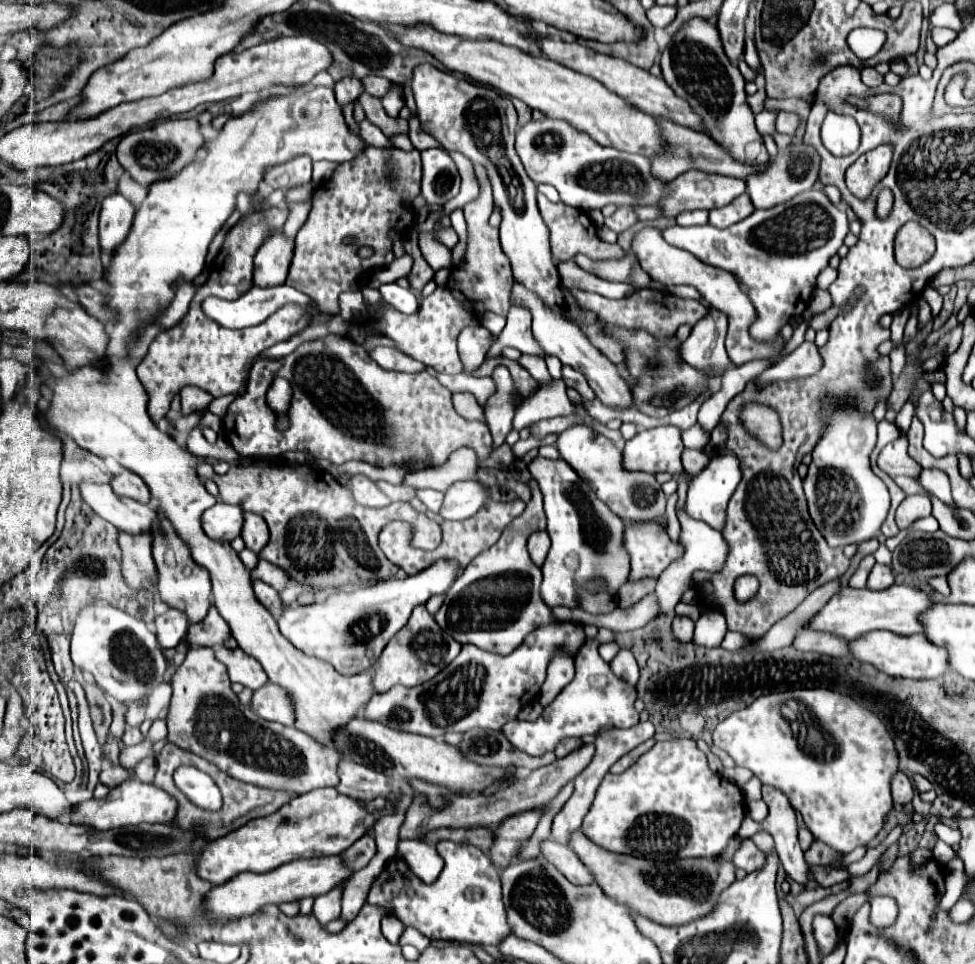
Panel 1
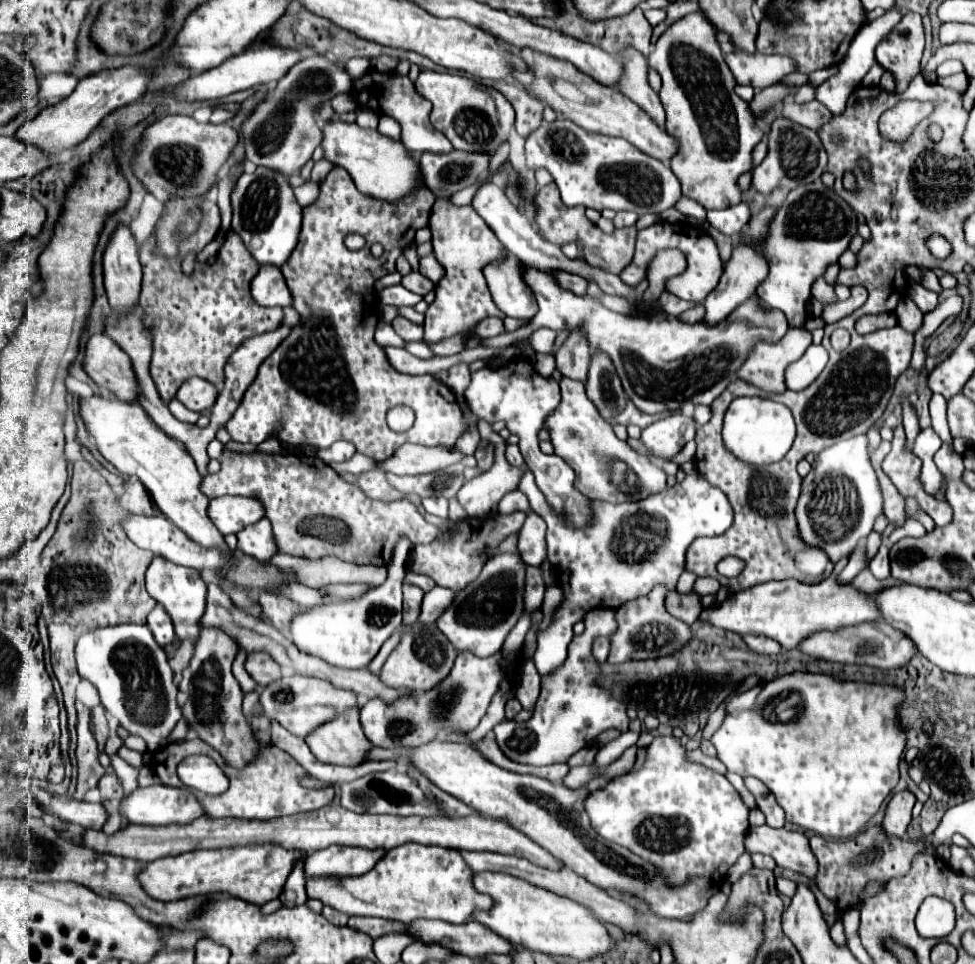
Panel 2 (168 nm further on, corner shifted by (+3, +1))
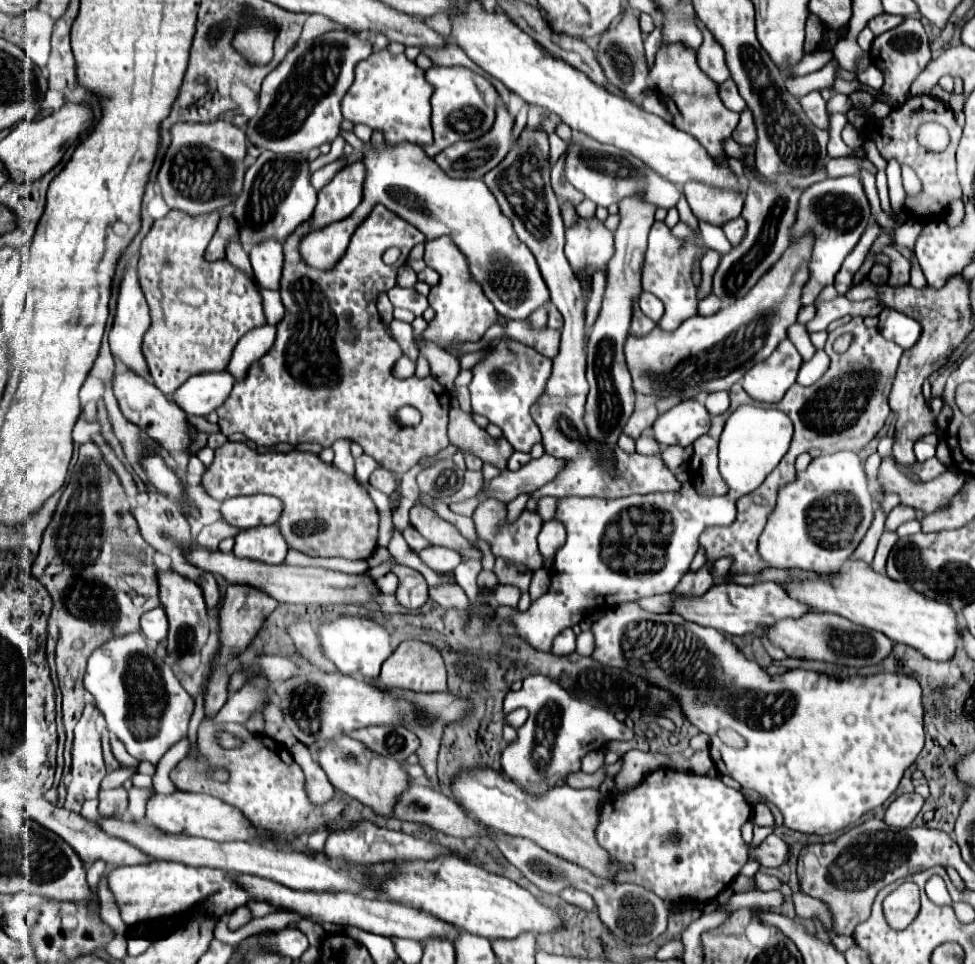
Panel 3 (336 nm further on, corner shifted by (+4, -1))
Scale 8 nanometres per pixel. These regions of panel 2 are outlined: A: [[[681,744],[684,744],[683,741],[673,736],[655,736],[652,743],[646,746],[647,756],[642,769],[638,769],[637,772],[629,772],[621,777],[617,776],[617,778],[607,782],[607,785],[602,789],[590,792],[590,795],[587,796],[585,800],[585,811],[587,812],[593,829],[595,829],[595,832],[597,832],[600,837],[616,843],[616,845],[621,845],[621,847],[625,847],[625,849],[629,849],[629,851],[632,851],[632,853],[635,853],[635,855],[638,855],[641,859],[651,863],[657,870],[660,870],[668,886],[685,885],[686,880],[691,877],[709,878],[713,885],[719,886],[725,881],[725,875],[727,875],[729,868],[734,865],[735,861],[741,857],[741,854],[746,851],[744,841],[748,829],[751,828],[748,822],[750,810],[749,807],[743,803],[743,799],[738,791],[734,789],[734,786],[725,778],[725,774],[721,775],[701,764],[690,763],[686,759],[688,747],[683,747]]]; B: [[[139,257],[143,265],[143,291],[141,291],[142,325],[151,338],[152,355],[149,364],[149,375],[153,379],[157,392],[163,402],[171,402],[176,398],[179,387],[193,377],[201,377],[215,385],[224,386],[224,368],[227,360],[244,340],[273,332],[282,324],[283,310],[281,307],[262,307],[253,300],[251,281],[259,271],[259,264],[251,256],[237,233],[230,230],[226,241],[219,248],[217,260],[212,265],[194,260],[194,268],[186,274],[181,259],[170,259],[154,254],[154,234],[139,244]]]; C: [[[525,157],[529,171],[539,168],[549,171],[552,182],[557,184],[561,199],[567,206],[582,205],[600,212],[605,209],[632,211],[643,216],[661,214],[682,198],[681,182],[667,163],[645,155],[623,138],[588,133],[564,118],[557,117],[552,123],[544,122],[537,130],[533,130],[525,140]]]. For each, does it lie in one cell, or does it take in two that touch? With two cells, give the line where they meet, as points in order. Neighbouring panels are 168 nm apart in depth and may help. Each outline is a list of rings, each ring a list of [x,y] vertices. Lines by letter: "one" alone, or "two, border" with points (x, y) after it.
A: one
B: one
C: one

